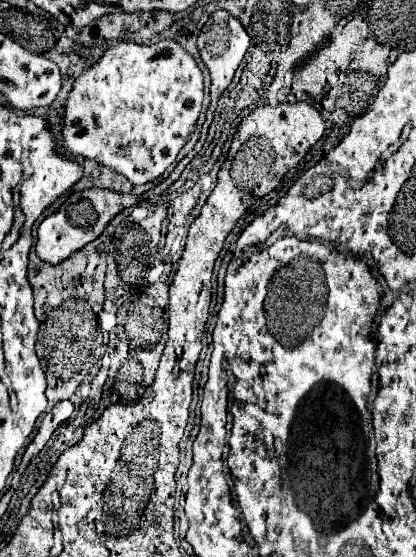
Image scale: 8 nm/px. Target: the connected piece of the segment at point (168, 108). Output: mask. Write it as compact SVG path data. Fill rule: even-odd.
M175 40L153 46L119 42L93 68L83 72L75 88L79 102L93 116L95 136L113 156L131 158L135 168L145 172L129 180L142 185L159 178L191 136L202 107L203 74Z

